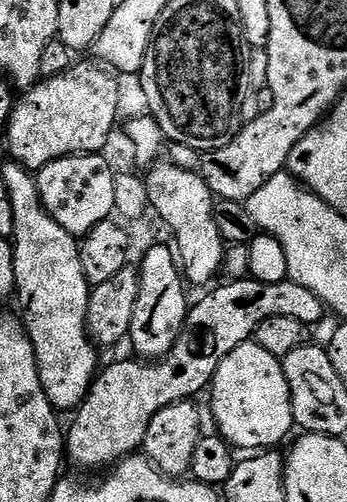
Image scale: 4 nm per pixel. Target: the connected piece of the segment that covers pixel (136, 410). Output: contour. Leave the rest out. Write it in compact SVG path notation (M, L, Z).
M248 278L245 280L227 280L223 282L220 288L212 287L211 293L208 296L203 296L199 301L192 303L190 305L187 320L183 324L183 335L180 336L179 340L173 346L173 350L169 350L169 354L158 357L154 362L144 362L139 358L130 358L131 360L119 360L116 364L111 364L107 369L104 367L102 371L98 373L95 377L95 381L91 383L91 389L88 390L86 398L83 399L82 404L78 408L74 409L73 416L75 416L75 421L72 422L71 428L66 429L65 432L65 456L68 461L71 460L79 468L84 468L87 472L95 472L98 468L103 468L102 470L110 469L112 466L119 463L120 460L124 460L126 456L134 456L136 453L142 449L143 443L145 442L145 430L149 430L149 422L153 422L153 414L157 414L157 410L165 410L165 406L170 404L176 404L182 400L194 401L196 399L195 395L198 392L206 393L211 387L211 379L217 374L217 370L221 366L221 362L225 362L225 358L229 354L233 354L233 350L237 350L237 346L248 343L254 337L257 326L261 326L261 322L265 322L265 318L297 318L297 322L308 326L314 326L314 324L319 324L323 320L323 315L329 312L326 304L321 302L321 298L317 298L317 294L313 294L313 290L305 290L305 286L301 286L297 282L293 282L290 278L273 282L261 282Z

